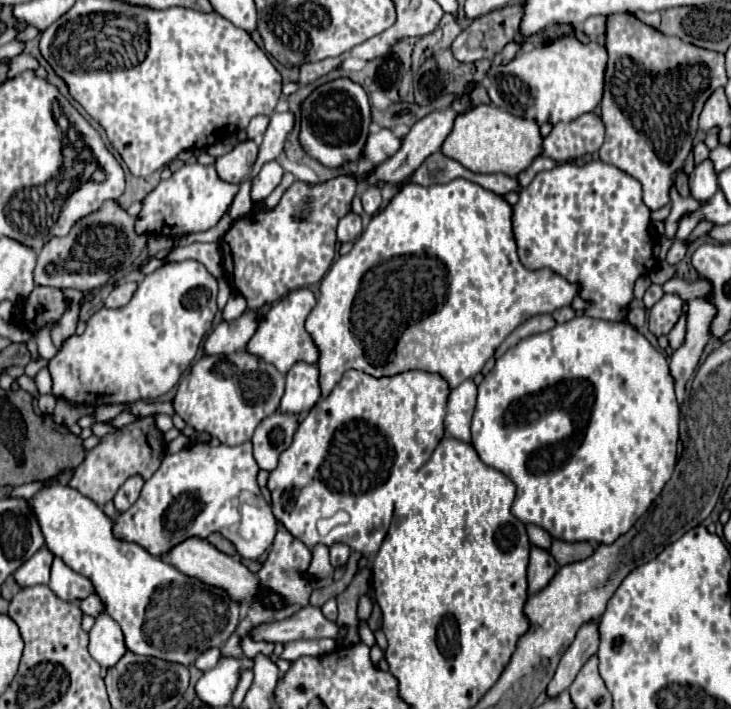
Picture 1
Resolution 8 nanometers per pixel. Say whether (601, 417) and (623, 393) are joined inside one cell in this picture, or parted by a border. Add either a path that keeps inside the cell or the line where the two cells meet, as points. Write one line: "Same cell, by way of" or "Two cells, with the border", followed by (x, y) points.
Same cell, by way of (610, 406)

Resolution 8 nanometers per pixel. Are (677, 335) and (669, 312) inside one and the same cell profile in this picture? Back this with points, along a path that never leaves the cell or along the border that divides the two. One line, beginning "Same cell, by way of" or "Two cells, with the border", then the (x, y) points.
Two cells, with the border (668, 336), (669, 332), (671, 332), (673, 326), (675, 326), (675, 324), (678, 322), (678, 319), (680, 318), (684, 301)

